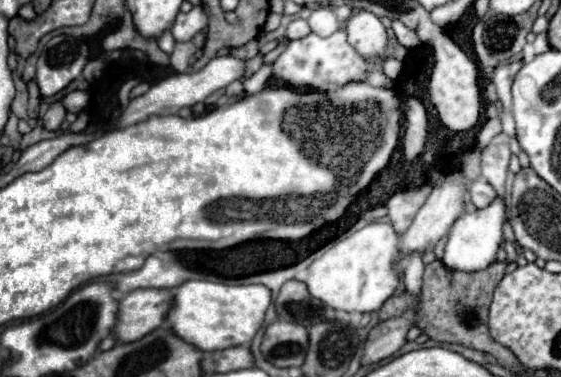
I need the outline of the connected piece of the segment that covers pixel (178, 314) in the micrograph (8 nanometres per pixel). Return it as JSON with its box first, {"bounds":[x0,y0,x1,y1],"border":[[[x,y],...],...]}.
{"bounds":[167,281,271,351],"border":[[[189,281],[175,289],[175,297],[175,307],[169,311],[167,321],[181,339],[193,343],[201,351],[223,351],[237,345],[249,345],[271,305],[271,289],[265,285]]]}

